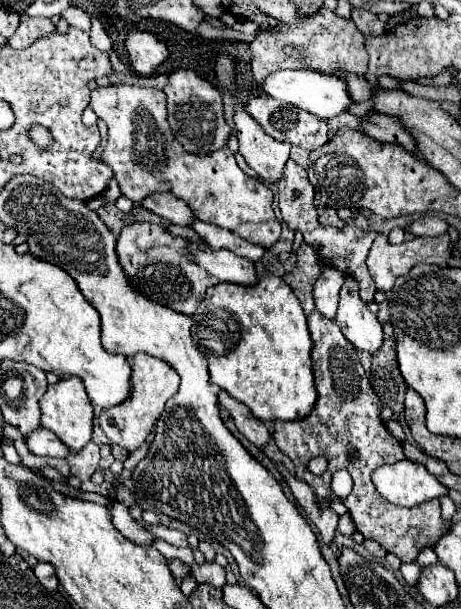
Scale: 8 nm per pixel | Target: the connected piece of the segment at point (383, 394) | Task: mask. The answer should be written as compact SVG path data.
M383 324L383 346L373 354L371 362L371 386L383 406L389 406L395 416L403 412L403 400L407 384L399 372L397 354L395 354L395 336L393 326Z

